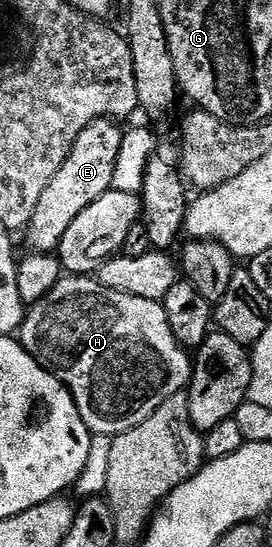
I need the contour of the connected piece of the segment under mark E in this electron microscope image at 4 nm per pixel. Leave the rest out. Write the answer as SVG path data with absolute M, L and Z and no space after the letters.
M104 117L95 119L95 123L87 123L87 127L83 127L83 131L79 131L79 135L71 147L71 155L67 155L67 159L63 159L63 167L59 167L59 171L55 171L55 179L51 179L51 183L47 183L47 187L43 187L43 195L39 195L35 215L31 215L28 225L23 230L25 241L29 244L28 248L32 252L52 253L56 251L63 235L67 235L67 227L71 227L71 223L75 223L75 219L79 215L83 215L83 211L87 211L87 207L91 207L91 203L95 203L95 199L99 199L113 188L115 159L119 159L119 147L123 136L123 129L117 125L120 124L116 120Z

